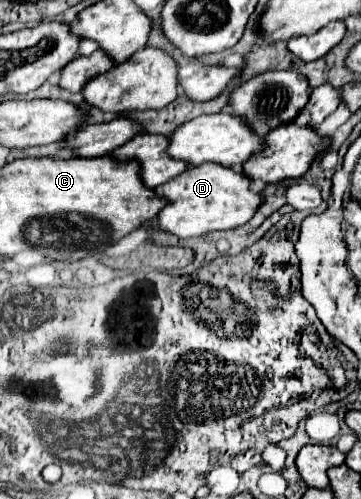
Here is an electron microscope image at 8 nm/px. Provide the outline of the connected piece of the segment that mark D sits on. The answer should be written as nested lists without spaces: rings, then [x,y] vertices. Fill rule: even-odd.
[[[214,162],[190,166],[178,178],[156,188],[160,196],[170,200],[170,204],[158,214],[162,230],[180,238],[192,238],[214,230],[232,230],[244,226],[262,204],[262,194],[252,192],[250,184],[252,180],[242,170],[226,168]]]

